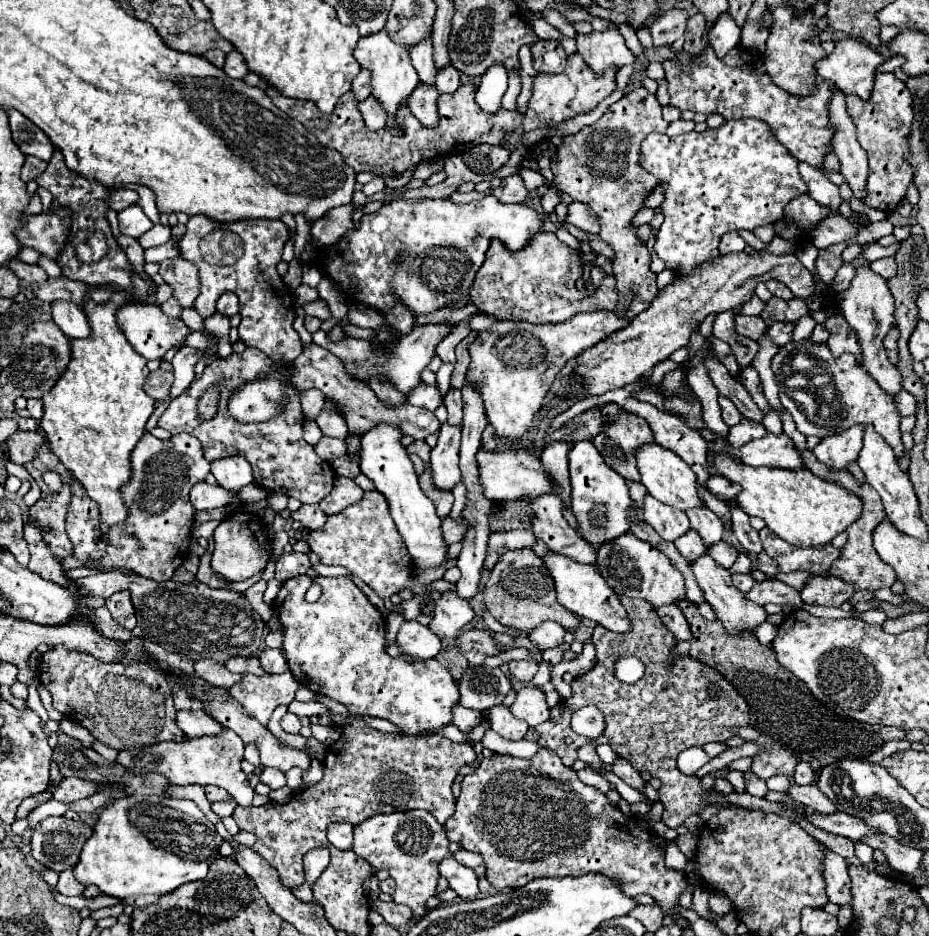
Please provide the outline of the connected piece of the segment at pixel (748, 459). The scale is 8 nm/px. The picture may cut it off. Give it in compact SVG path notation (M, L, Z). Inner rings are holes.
M766 434L760 440L744 444L738 452L740 460L750 466L770 466L770 468L788 468L802 470L804 458L798 454L796 444L782 434Z

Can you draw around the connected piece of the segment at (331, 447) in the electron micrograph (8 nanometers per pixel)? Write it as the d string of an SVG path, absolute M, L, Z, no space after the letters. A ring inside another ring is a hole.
M320 438L320 442L314 446L314 450L322 460L332 462L338 456L346 454L346 442L344 440L336 440L336 438Z

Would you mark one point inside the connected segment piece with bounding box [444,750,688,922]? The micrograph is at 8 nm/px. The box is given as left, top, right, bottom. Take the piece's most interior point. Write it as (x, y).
(533, 818)

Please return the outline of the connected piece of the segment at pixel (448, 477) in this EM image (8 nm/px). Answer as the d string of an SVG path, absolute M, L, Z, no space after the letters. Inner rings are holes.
M444 422L438 434L438 444L430 452L434 484L442 490L452 490L454 484L462 480L460 470L458 470L460 438L462 438L462 426L450 426L448 422Z

